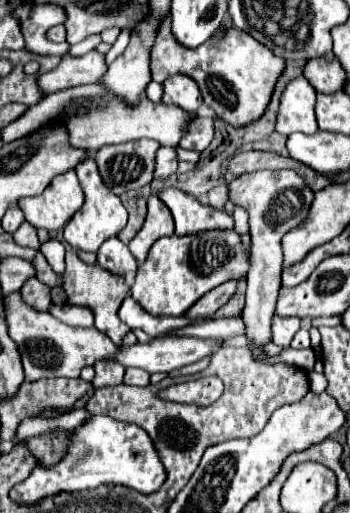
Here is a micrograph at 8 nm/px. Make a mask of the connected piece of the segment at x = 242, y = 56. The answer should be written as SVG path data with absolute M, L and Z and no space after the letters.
M169 17L159 29L151 53L153 81L163 83L173 73L189 75L199 85L205 105L211 107L219 119L233 127L245 127L263 117L269 107L277 79L283 71L285 61L281 57L273 55L273 51L265 49L265 45L253 41L253 37L247 37L239 29L229 29L223 39L211 37L209 41L205 41L205 45L199 45L197 49L185 49L173 39Z

